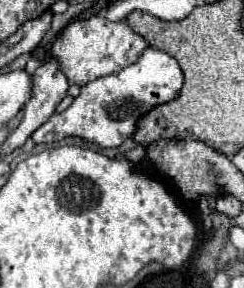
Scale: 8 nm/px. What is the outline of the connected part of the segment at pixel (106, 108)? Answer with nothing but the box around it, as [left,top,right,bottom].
[31,46,183,148]

